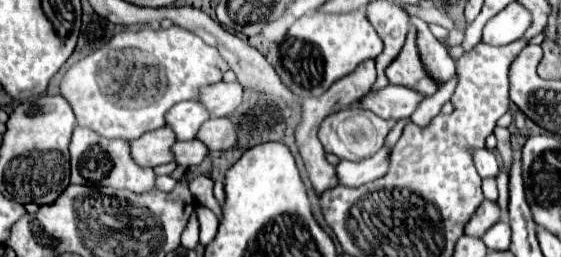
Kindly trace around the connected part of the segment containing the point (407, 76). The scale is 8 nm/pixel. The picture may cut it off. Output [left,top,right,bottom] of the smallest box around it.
[386,26,442,96]

